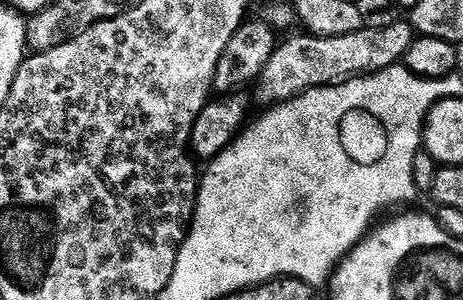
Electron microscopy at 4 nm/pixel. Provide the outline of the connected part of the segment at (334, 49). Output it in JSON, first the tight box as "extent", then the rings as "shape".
{"extent":[257,20,416,104],"shape":[[[407,20],[389,24],[389,28],[364,26],[362,30],[349,32],[349,36],[319,38],[315,34],[299,32],[296,38],[287,38],[284,42],[282,39],[276,45],[273,56],[269,56],[269,64],[265,64],[257,83],[259,98],[263,102],[271,102],[267,104],[282,104],[299,97],[306,90],[334,86],[348,78],[376,74],[390,66],[398,66],[416,37]]]}

